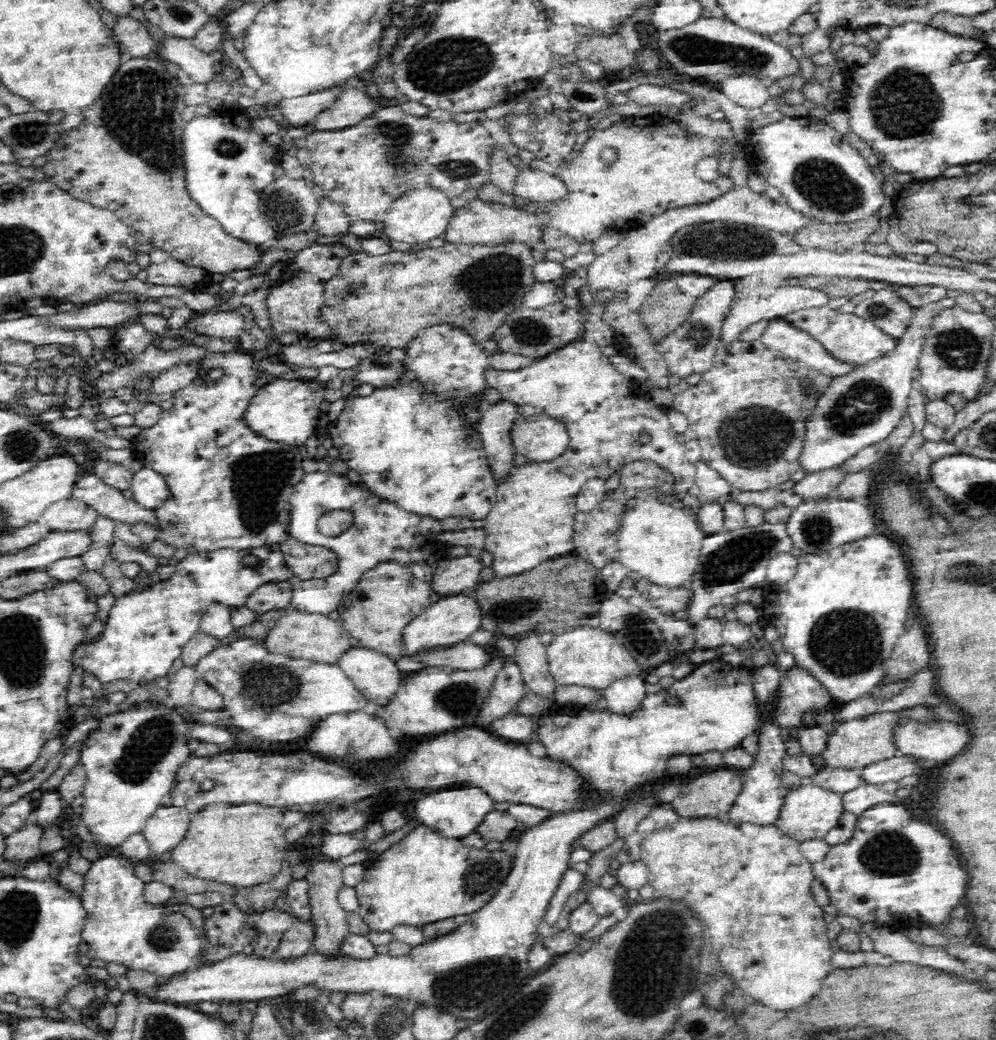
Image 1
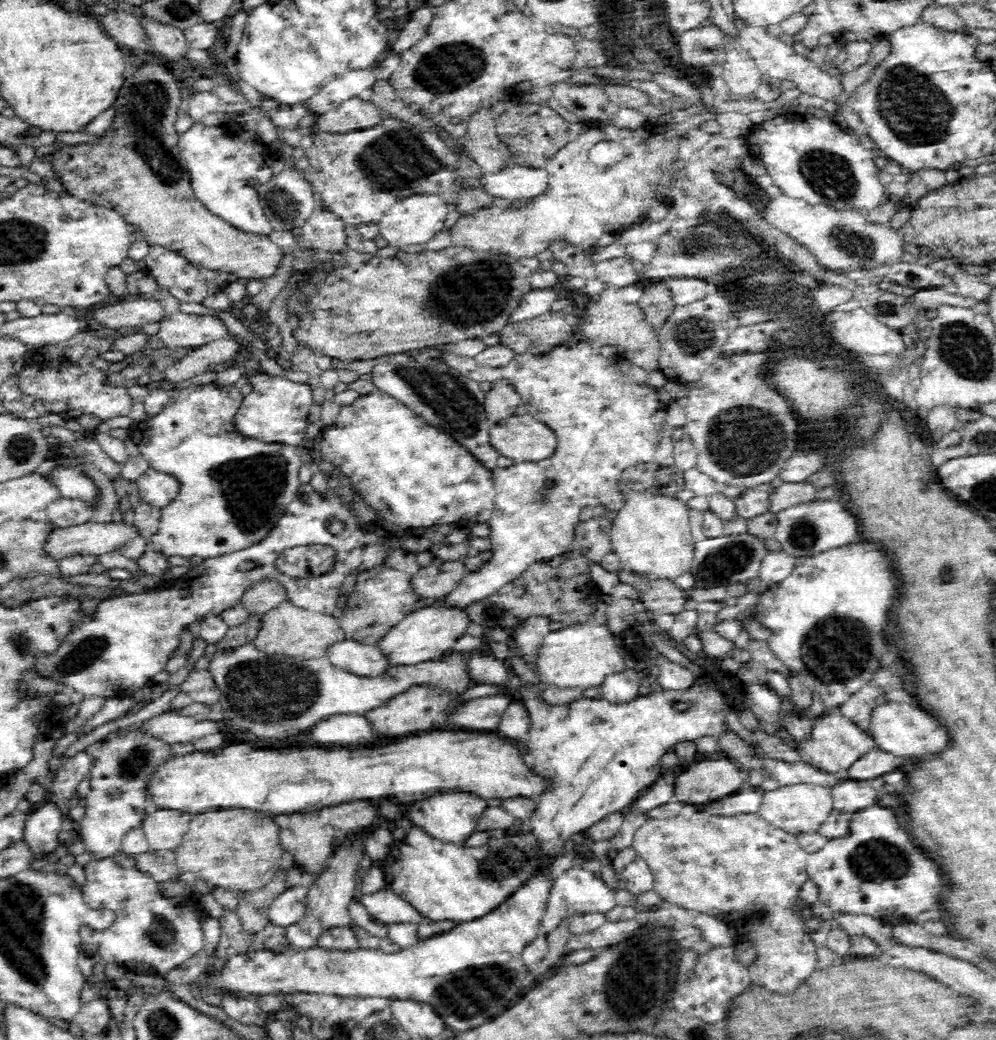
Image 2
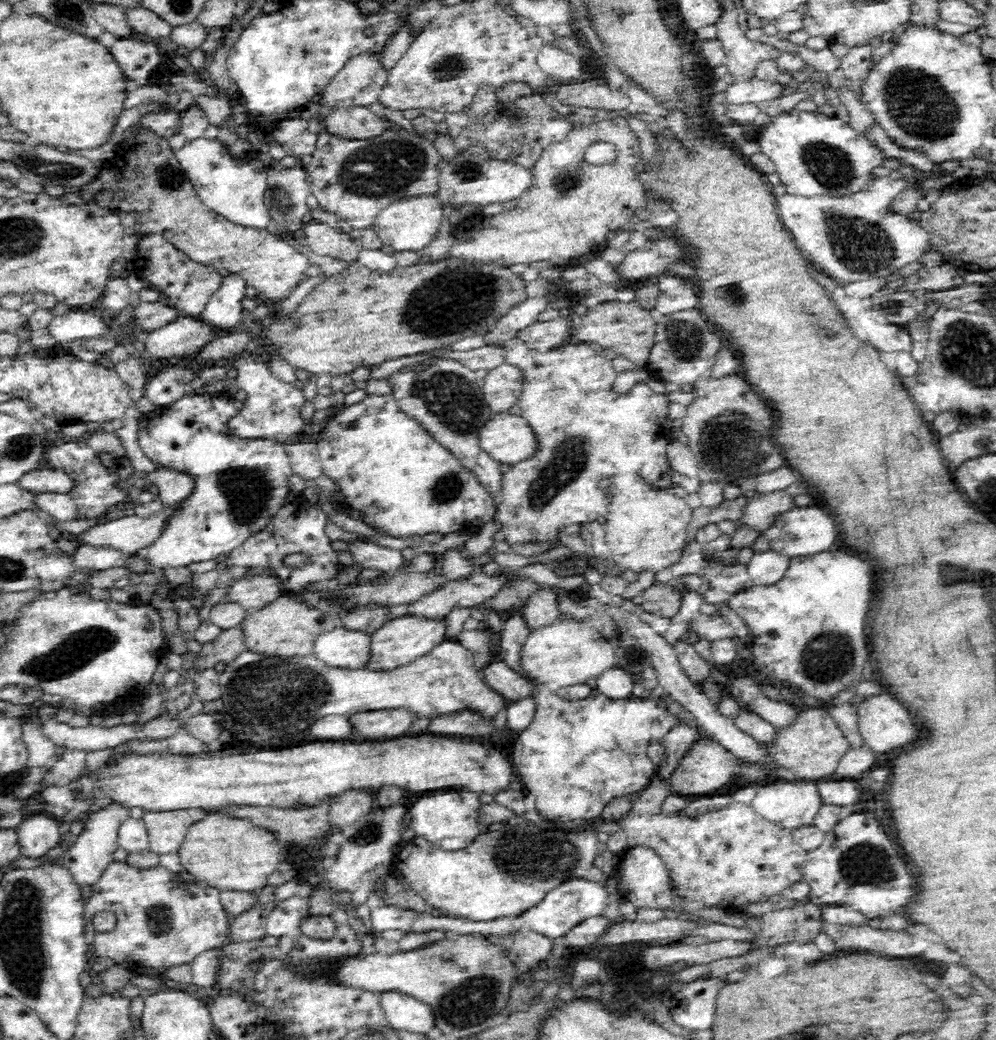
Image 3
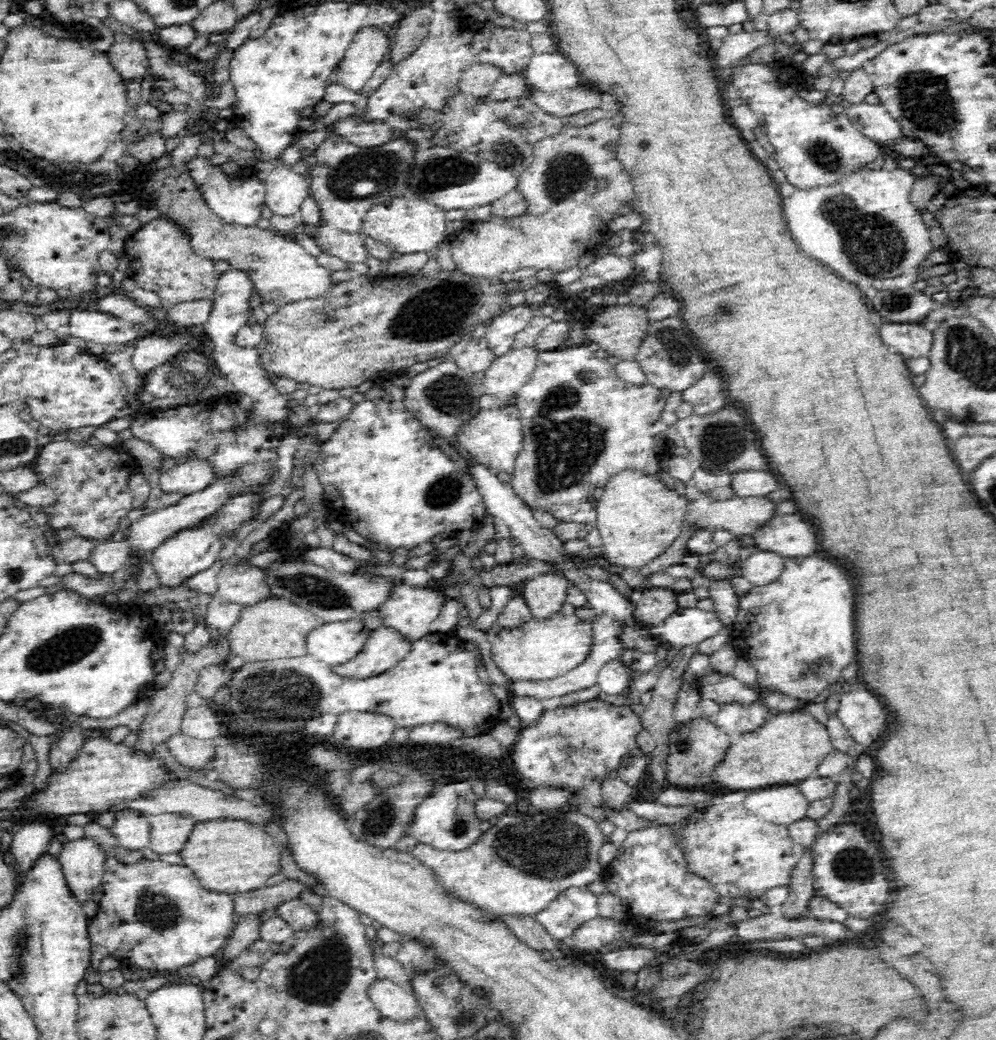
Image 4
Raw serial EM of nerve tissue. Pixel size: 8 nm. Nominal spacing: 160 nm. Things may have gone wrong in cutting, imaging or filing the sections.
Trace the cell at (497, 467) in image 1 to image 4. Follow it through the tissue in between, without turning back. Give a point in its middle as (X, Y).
(507, 374)

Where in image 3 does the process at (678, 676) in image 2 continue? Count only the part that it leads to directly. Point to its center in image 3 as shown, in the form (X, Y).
(665, 661)

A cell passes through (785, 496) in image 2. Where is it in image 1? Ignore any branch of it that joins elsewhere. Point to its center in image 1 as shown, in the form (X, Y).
(819, 486)

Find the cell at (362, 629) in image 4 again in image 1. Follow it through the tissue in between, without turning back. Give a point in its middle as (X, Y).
(377, 675)

